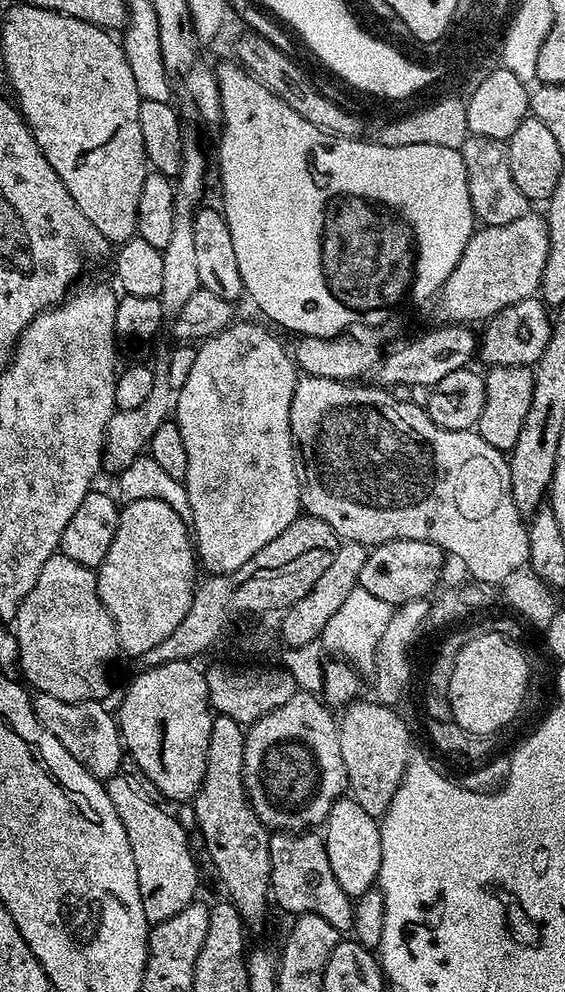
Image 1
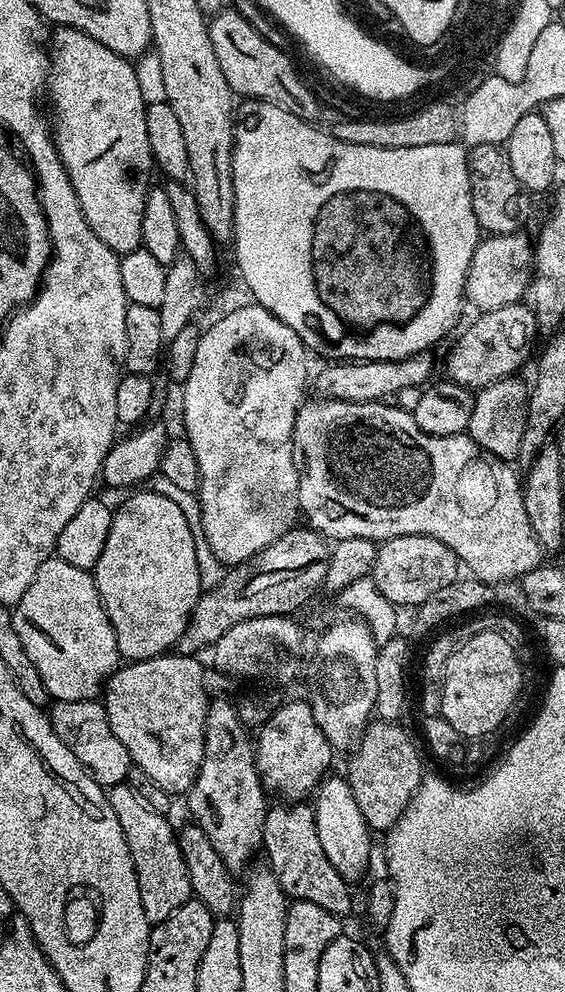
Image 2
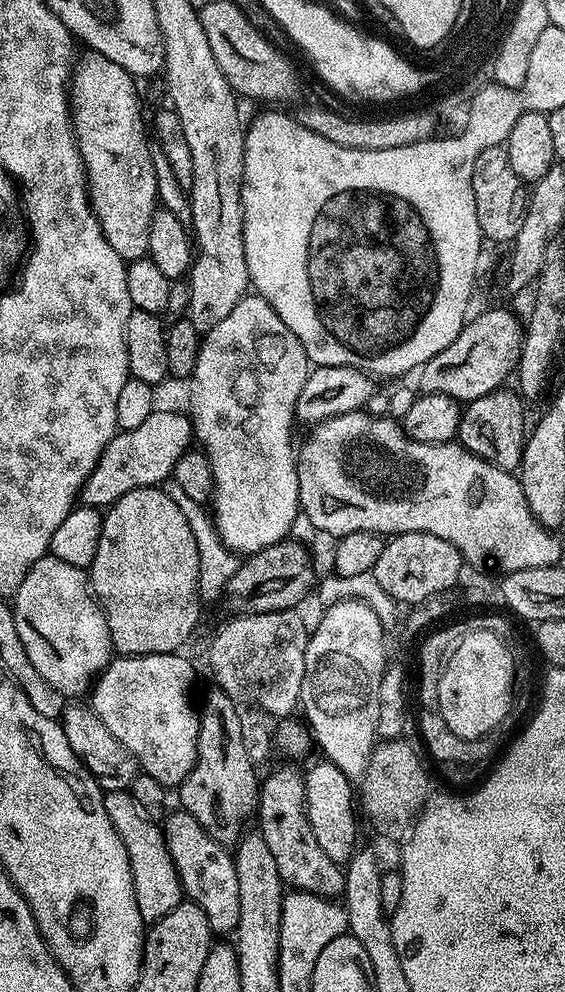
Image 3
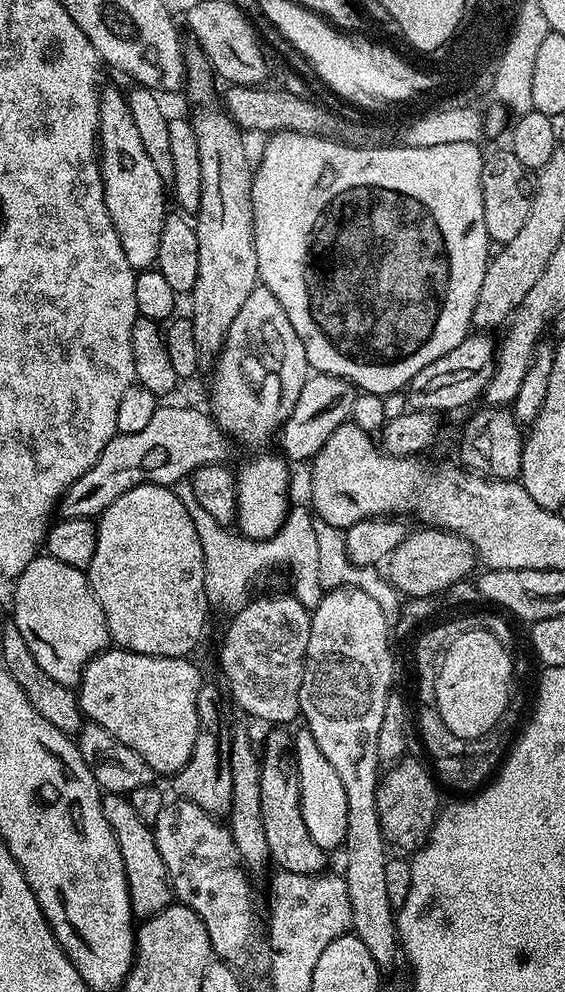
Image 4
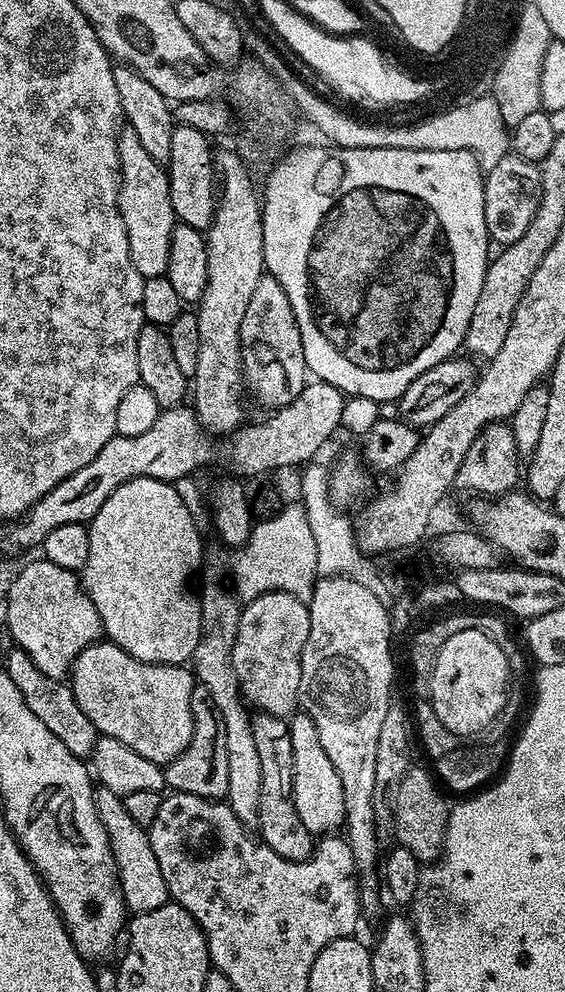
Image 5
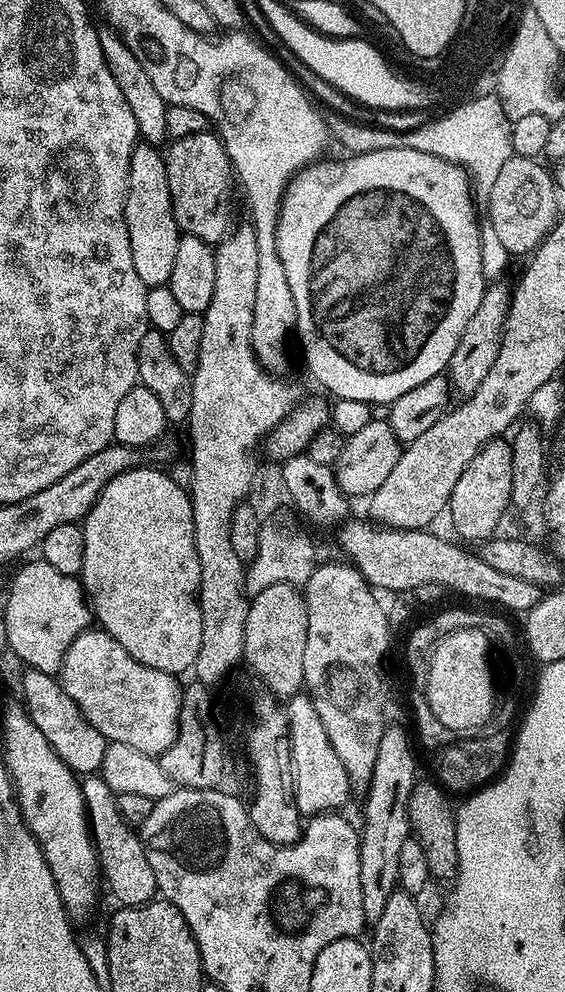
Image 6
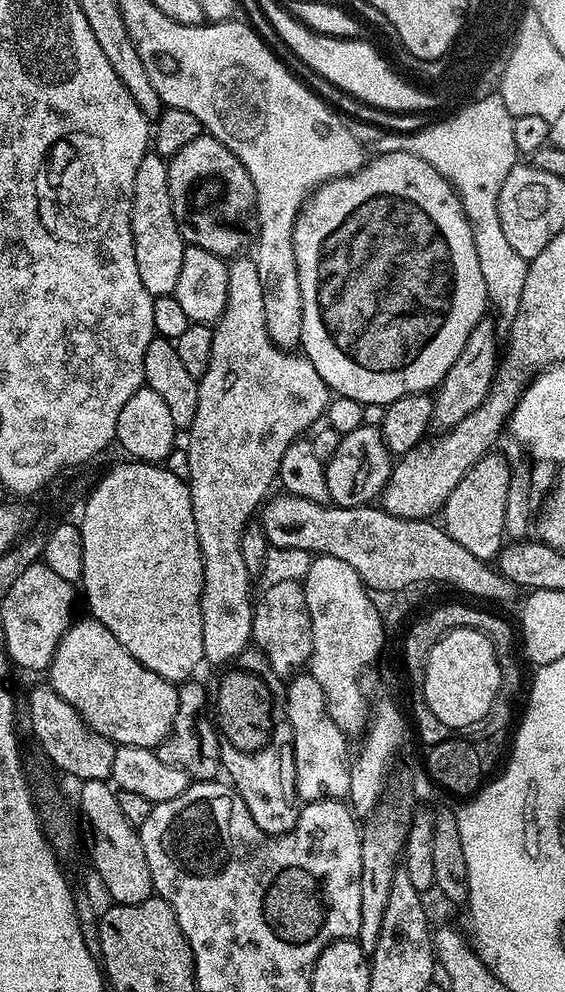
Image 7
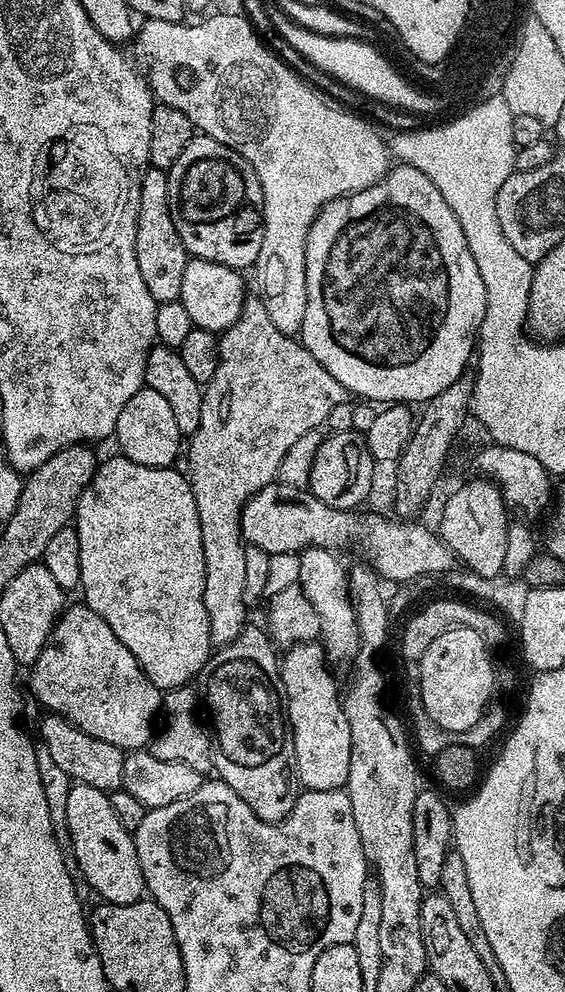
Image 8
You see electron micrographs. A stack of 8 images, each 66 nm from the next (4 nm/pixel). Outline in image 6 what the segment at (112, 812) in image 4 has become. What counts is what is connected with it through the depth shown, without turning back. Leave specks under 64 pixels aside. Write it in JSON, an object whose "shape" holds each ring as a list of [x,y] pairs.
{"shape":[[[88,774],[80,780],[80,789],[84,795],[84,805],[88,811],[88,827],[92,829],[92,841],[96,844],[96,857],[100,859],[100,870],[103,883],[112,891],[112,896],[120,906],[138,908],[149,904],[157,895],[154,870],[146,858],[144,842],[137,829],[127,824],[118,810],[116,793],[106,786],[98,774]]]}

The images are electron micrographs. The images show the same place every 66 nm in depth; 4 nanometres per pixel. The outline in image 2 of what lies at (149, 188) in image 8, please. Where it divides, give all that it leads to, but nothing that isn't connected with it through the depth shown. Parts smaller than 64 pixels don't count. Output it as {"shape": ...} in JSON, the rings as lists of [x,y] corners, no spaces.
{"shape":[[[60,26],[55,31],[52,48],[50,44],[46,96],[52,99],[50,116],[54,121],[54,139],[60,161],[74,186],[74,194],[78,194],[90,230],[94,230],[94,234],[117,254],[132,252],[141,247],[142,210],[154,173],[150,138],[146,138],[146,105],[142,90],[138,90],[136,65],[129,57],[114,54],[114,50],[102,46],[102,42],[77,28]]]}

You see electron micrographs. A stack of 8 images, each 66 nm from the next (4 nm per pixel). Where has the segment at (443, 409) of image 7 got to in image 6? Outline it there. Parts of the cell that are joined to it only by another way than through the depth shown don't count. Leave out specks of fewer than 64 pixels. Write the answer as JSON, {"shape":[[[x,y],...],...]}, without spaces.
{"shape":[[[496,280],[489,283],[484,290],[483,298],[478,304],[477,313],[470,318],[469,325],[462,332],[458,346],[451,355],[451,362],[448,363],[447,371],[449,385],[457,397],[469,396],[478,390],[486,378],[487,372],[494,366],[495,359],[502,346],[502,334],[505,330],[506,318],[509,314],[511,304],[511,287],[506,286],[503,281]]]}

